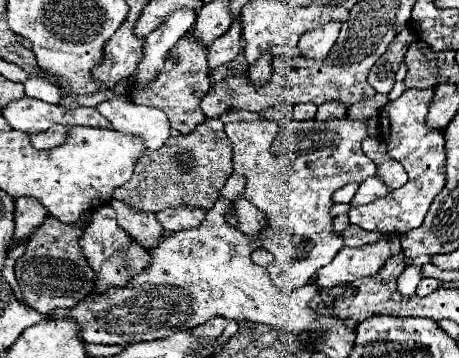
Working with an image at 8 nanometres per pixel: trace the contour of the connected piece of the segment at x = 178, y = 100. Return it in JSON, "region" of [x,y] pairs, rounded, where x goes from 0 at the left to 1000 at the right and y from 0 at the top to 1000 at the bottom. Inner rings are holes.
{"region":[[[405,95],[405,106],[392,106],[392,117],[383,117],[383,128],[366,145],[366,162],[357,168],[344,218],[327,229],[314,251],[296,251],[288,263],[288,285],[353,307],[366,324],[375,363],[392,374],[414,374],[418,358],[427,358],[449,335],[444,313],[436,307],[436,279],[458,251],[453,212],[458,212],[458,190],[449,168],[449,128],[427,101]]]}

